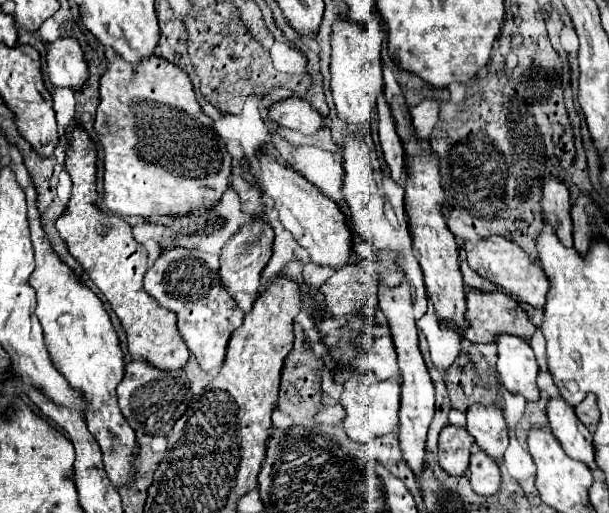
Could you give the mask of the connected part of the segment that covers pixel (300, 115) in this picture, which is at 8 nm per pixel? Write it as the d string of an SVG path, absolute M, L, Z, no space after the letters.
M287 97L281 101L275 101L269 107L269 117L287 129L295 129L301 133L315 133L319 131L325 123L323 117L317 113L317 109L313 109L307 101L299 99L299 97Z

